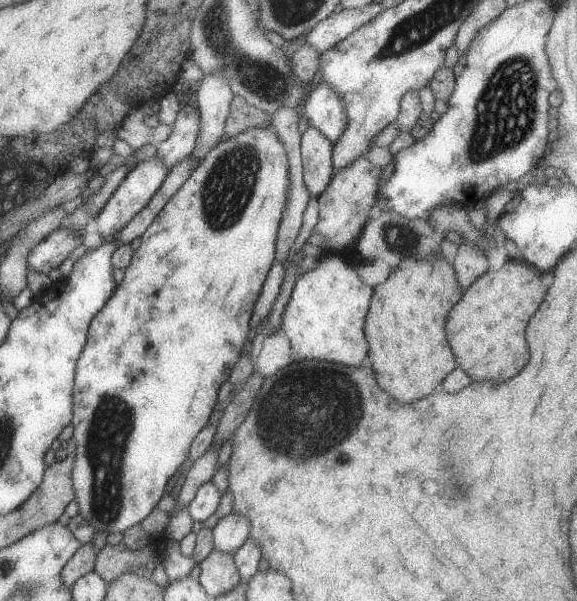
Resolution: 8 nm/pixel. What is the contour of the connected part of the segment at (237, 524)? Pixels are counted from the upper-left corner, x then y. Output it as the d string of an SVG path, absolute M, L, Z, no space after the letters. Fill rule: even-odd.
M233 511L222 517L212 530L213 550L233 554L250 538L251 524L247 516Z

